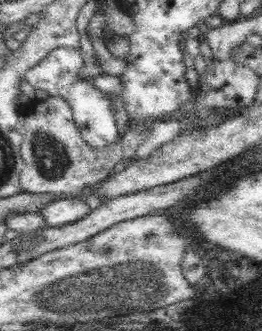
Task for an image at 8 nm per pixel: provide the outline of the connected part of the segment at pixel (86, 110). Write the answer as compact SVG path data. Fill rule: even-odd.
M58 47L48 53L34 67L28 69L25 73L25 79L32 85L33 89L42 89L49 96L64 98L70 105L72 120L74 120L76 130L80 132L84 142L93 149L104 149L111 143L116 143L122 139L122 135L118 133L118 126L116 126L112 96L94 87L95 77L90 76L84 79L80 77L79 71L83 65L80 49Z

